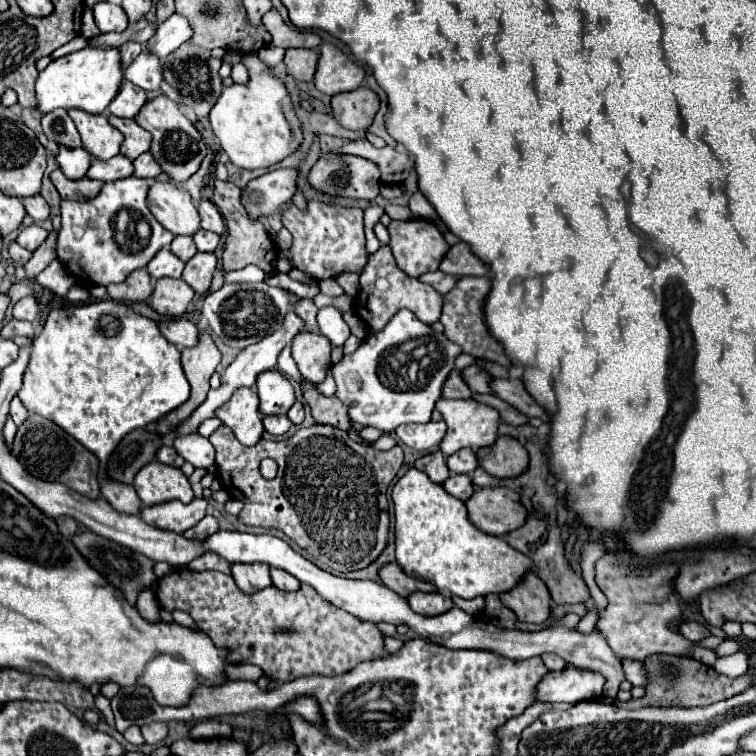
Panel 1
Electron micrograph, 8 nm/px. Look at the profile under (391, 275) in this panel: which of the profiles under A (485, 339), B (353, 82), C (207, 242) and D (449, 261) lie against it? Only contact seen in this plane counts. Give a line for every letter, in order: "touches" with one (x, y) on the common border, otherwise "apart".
A: touches (441, 307)
B: apart
C: apart
D: apart

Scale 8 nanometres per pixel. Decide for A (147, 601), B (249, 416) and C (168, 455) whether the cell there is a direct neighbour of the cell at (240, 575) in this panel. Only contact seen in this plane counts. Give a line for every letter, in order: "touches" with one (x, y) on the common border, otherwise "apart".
A: apart
B: apart
C: apart

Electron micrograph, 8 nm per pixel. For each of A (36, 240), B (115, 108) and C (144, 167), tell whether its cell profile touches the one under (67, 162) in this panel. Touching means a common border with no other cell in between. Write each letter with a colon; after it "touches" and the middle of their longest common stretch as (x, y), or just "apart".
A: apart
B: apart
C: apart

